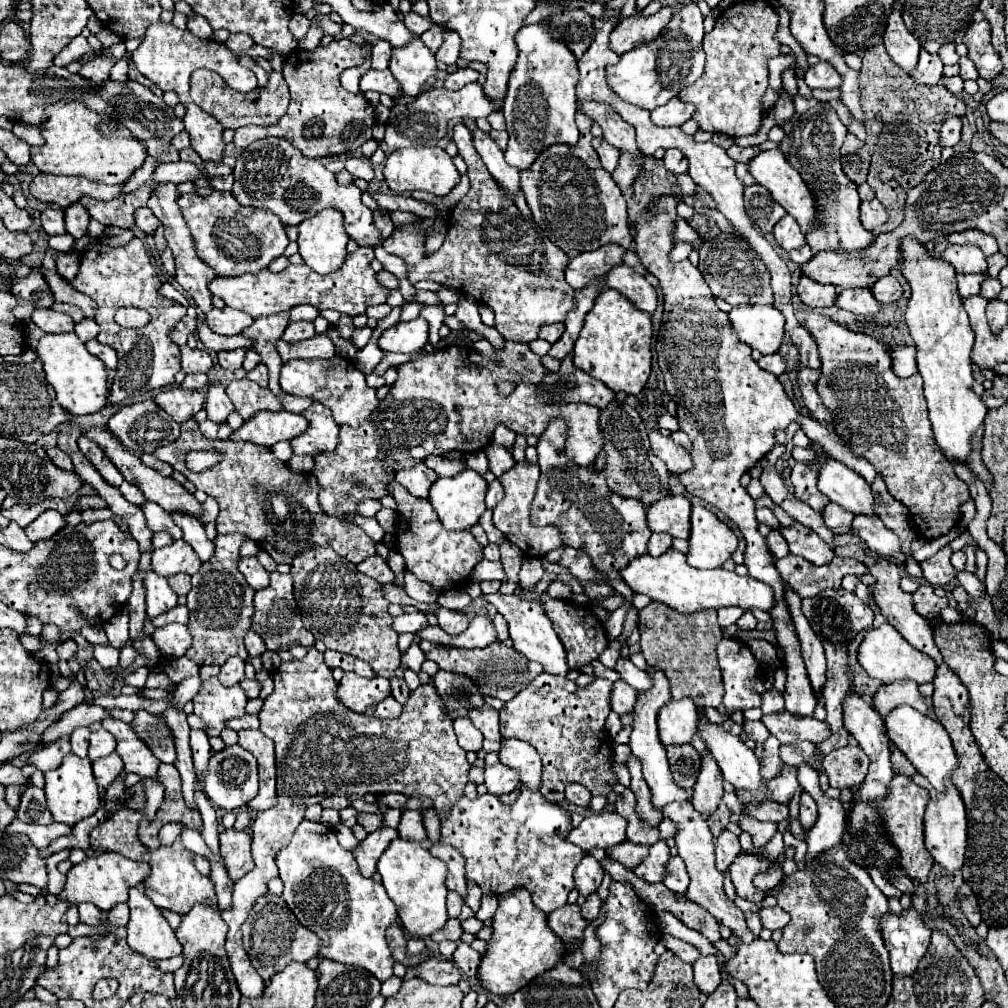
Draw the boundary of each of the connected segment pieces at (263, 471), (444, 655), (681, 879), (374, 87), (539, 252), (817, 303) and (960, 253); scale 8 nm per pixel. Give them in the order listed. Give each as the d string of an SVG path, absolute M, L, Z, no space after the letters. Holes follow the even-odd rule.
M194 419L180 425L180 437L154 451L160 461L166 461L180 471L196 489L206 491L216 497L220 505L220 515L216 519L218 533L244 533L254 541L260 541L276 563L290 563L298 553L314 545L328 545L338 555L352 563L364 561L376 553L376 543L354 523L342 521L342 517L330 517L322 513L318 505L318 479L312 473L292 473L286 463L278 461L268 447L258 447L244 441L212 441L206 439ZM190 449L218 449L222 453L222 463L202 473L188 471L184 457Z
M420 641L418 645L426 653L428 659L440 665L440 669L454 671L454 673L466 673L468 677L474 679L474 683L480 687L482 693L490 697L498 697L502 701L510 701L514 695L518 695L526 685L530 685L544 671L542 665L528 661L528 657L524 657L512 647L502 645L500 641L494 641L492 645L484 649L456 649L456 647L432 645L430 641Z
M672 855L670 861L666 863L666 873L662 883L674 891L674 893L684 893L688 889L688 873L684 869L684 861L678 855Z
M368 69L362 75L362 91L378 91L378 93L386 93L390 97L402 95L398 81L392 77L392 73L388 69L384 69L384 71Z
M463 123L454 125L452 141L458 145L458 153L468 165L470 191L452 209L442 247L432 255L425 254L425 236L420 231L420 219L394 231L384 241L384 249L404 259L410 283L430 279L444 287L454 287L478 303L492 307L496 329L504 339L524 343L534 341L538 339L538 327L544 323L564 321L564 315L574 309L574 289L570 289L564 279L568 255L558 249L542 229L538 229L532 217L524 217L512 199L508 199L508 195L490 177L472 145L472 135Z
M802 275L798 283L798 295L804 305L808 307L828 307L836 299L836 287L834 285L818 285L818 281Z
M948 245L942 253L942 259L950 263L956 273L986 273L986 257L974 245ZM954 247L958 247L954 251Z

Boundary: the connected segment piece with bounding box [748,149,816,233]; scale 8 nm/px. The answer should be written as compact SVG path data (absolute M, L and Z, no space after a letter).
M770 149L770 151L760 151L754 159L750 159L748 163L748 169L750 169L750 175L754 177L754 181L762 187L766 187L770 191L770 195L798 221L798 225L802 227L804 233L810 231L810 225L812 225L812 217L814 217L814 199L806 187L806 183L802 181L800 173L796 169L792 169L788 165L788 161L784 159L782 151L780 149Z

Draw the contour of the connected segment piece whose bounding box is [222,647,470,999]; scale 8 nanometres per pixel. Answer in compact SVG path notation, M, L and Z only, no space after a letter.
M308 647L308 653L296 661L282 661L280 667L274 671L274 691L264 699L264 707L258 713L260 719L260 731L270 737L276 743L276 769L278 769L278 803L276 807L268 811L258 811L256 819L252 823L252 857L256 861L256 867L246 873L236 885L232 893L232 907L222 911L222 919L228 925L228 937L226 937L226 951L230 959L232 973L236 977L238 989L244 997L258 999L264 991L262 977L254 971L250 965L250 959L242 947L242 923L246 921L252 905L258 897L262 897L268 891L268 883L278 877L276 867L276 853L290 843L292 833L304 819L304 813L310 805L322 803L326 797L340 795L350 801L362 799L366 793L384 795L384 793L402 793L406 797L430 797L434 801L434 809L440 817L448 813L454 801L458 801L464 795L464 785L468 783L468 769L470 763L466 761L466 751L458 745L452 721L442 711L442 701L434 689L434 685L420 685L414 689L402 709L402 715L396 719L376 719L368 717L364 713L354 713L346 709L338 697L336 689L338 683L332 677L332 669L324 663L324 657L318 649Z

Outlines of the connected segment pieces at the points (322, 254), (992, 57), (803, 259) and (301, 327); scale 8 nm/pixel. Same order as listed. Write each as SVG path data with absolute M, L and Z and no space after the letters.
M322 209L322 213L302 221L298 247L304 263L316 273L332 273L340 269L346 259L346 245L350 237L344 229L342 213L338 209Z
M986 19L972 23L962 43L968 47L968 57L974 61L982 79L990 81L1002 71L1002 59L990 43L990 23Z
M804 245L802 249L794 249L794 251L790 251L790 259L796 263L796 265L804 265L804 263L808 263L810 259L812 259L812 251L810 251L810 247L808 245Z
M290 321L282 339L290 341L290 343L296 343L296 341L304 341L304 339L314 337L314 335L316 335L316 331L314 331L312 321Z

